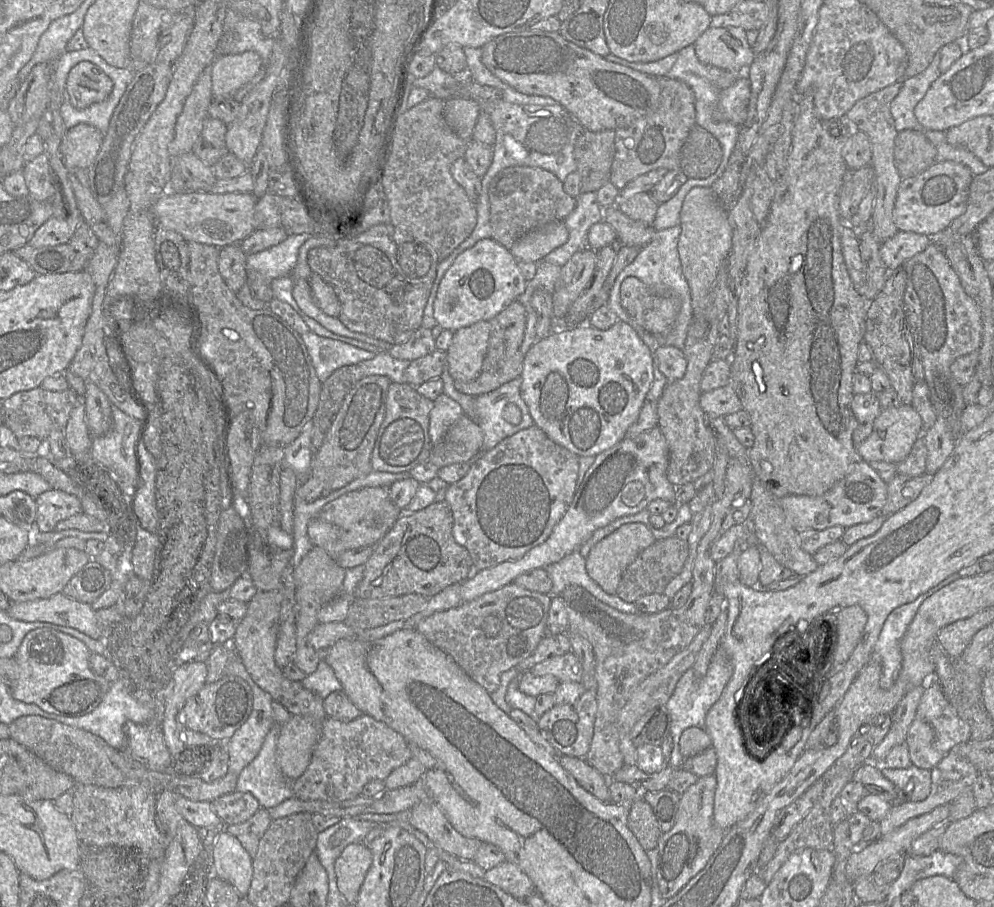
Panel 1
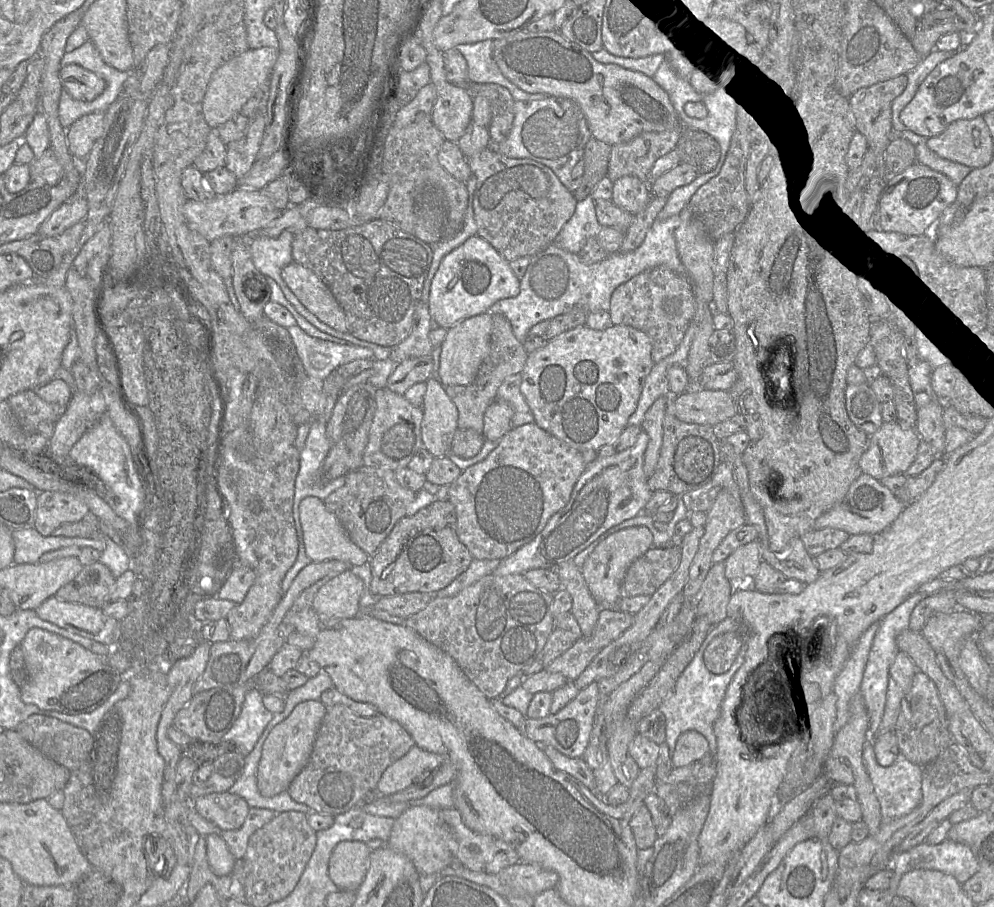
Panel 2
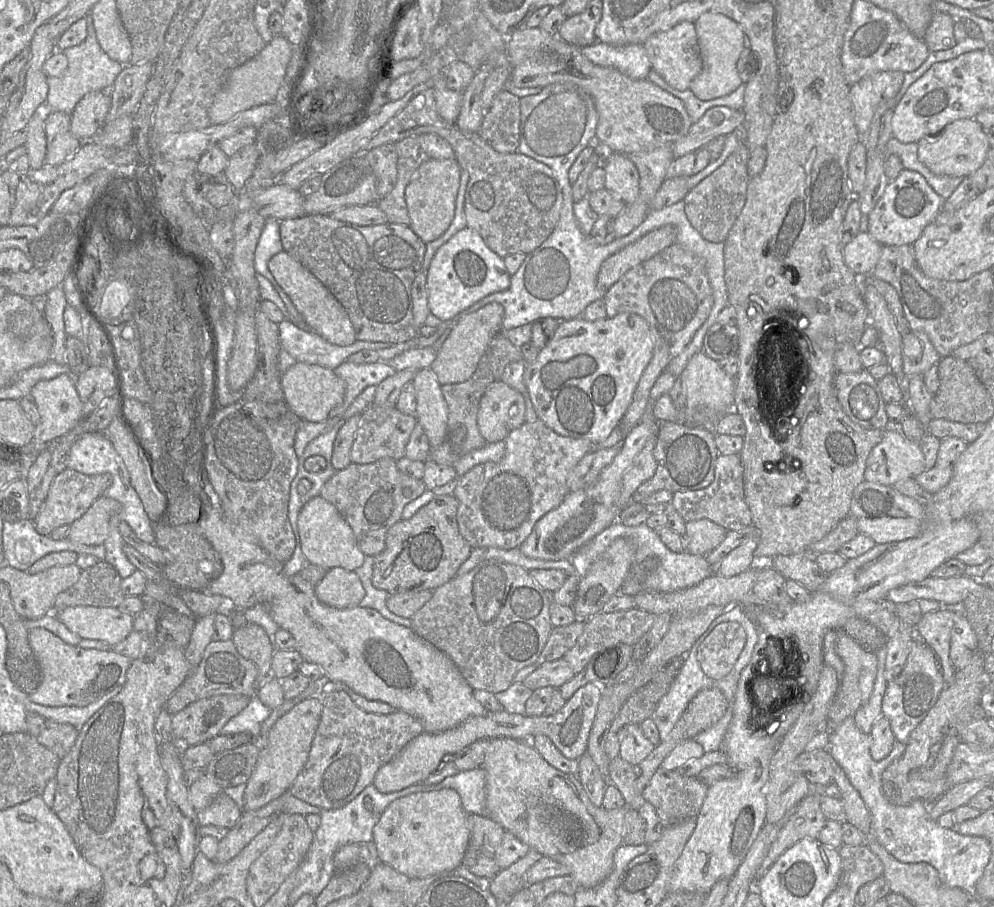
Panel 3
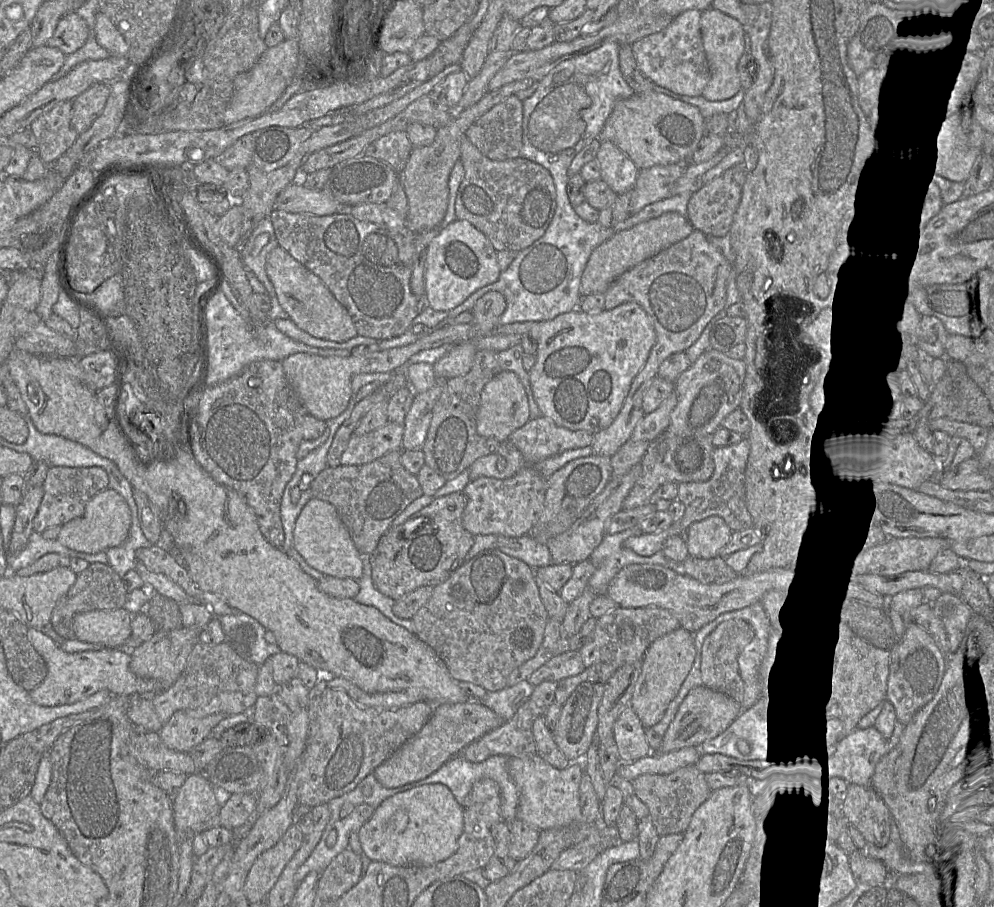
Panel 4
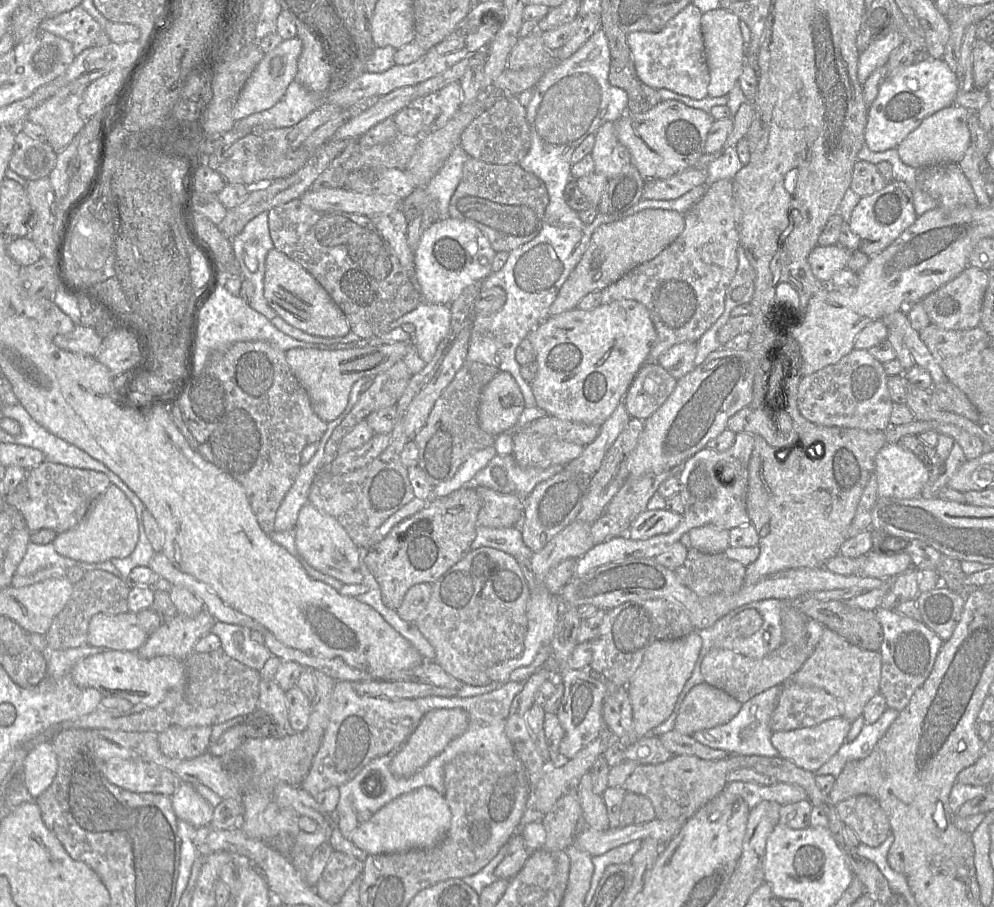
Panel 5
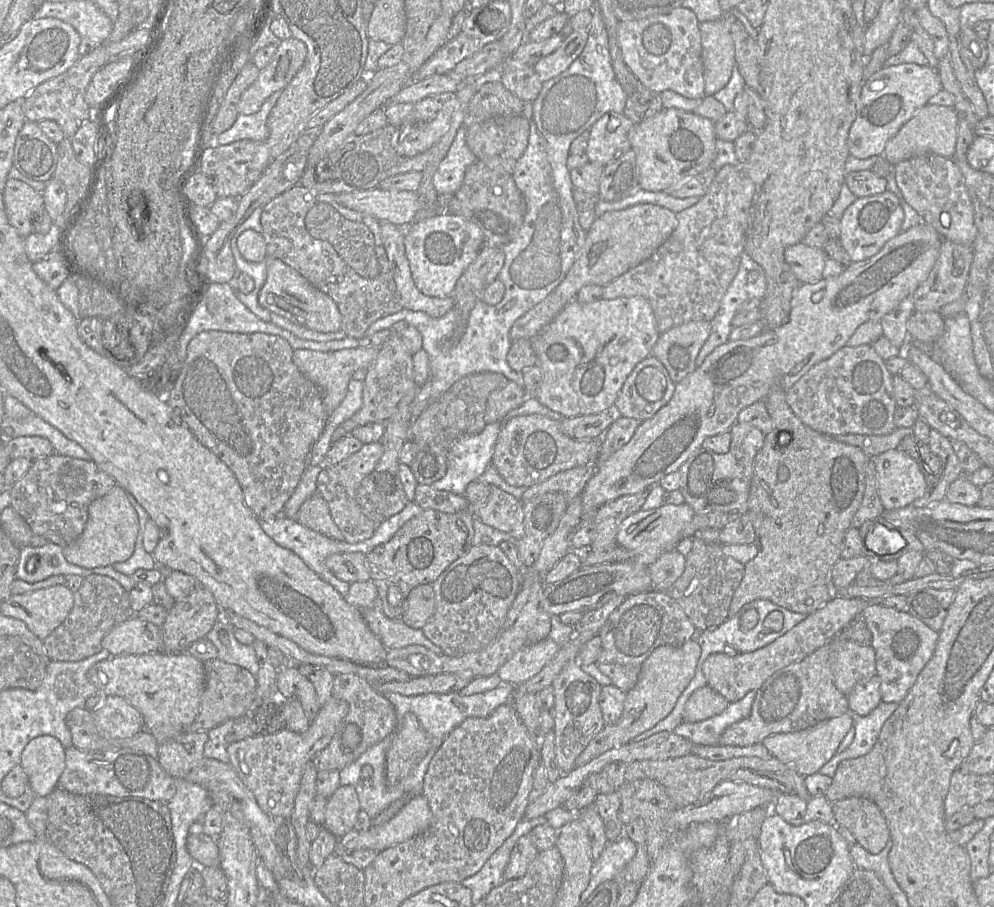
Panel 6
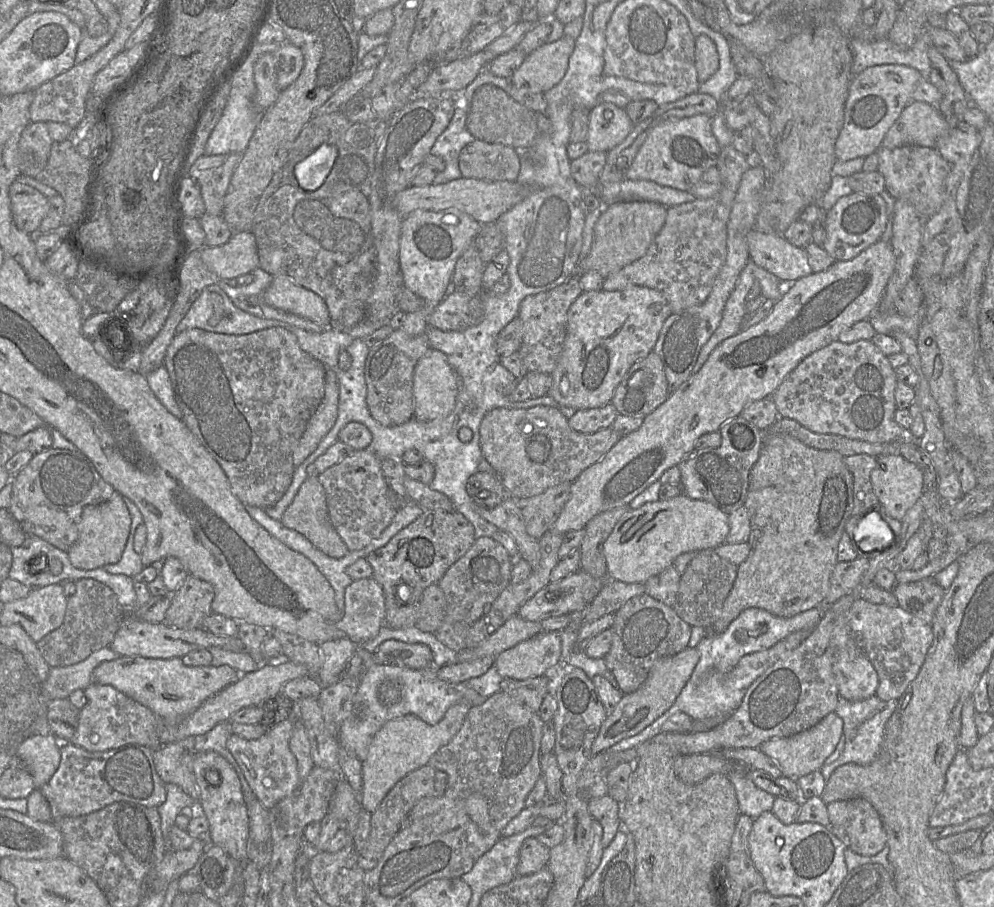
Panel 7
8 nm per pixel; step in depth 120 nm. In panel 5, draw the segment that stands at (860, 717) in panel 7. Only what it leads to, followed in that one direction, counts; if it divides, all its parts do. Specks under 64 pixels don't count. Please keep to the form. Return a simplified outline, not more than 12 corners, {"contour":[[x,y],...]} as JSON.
{"contour":[[887,707],[865,723],[814,776],[837,778],[848,762],[868,757],[898,714]]}

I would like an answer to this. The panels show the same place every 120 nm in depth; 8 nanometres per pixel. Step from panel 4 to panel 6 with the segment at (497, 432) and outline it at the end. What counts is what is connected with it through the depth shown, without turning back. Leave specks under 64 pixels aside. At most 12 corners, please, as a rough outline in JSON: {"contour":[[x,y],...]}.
{"contour":[[512,381],[493,391],[485,422],[491,424],[521,406],[525,388]]}

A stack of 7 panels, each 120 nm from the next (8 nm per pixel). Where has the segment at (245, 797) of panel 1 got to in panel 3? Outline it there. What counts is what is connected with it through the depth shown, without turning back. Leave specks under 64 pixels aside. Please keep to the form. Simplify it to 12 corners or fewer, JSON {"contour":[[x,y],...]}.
{"contour":[[221,792],[197,811],[199,826],[230,829],[243,813]]}

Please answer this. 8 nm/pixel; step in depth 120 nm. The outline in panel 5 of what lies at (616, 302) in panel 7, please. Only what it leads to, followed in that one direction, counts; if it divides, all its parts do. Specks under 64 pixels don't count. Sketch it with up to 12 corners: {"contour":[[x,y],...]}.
{"contour":[[643,304],[549,317],[527,338],[537,406],[601,426],[648,360]]}

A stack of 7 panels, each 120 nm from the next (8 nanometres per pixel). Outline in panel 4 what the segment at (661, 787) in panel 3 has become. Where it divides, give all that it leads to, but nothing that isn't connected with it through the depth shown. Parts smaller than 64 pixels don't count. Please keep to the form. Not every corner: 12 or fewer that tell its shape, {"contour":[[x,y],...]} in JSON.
{"contour":[[696,764],[632,781],[660,837],[712,793]]}

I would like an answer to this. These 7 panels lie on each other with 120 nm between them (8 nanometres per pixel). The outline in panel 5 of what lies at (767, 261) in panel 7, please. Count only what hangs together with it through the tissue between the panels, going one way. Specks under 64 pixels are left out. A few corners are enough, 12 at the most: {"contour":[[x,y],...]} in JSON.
{"contour":[[817,245],[808,256],[813,275],[828,284],[846,268],[849,250]]}

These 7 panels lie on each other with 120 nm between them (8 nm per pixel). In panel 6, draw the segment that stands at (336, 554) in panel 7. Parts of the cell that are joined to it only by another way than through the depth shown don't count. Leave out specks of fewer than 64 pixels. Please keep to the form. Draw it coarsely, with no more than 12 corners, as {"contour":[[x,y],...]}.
{"contour":[[318,492],[296,520],[328,538],[344,540],[327,501]]}

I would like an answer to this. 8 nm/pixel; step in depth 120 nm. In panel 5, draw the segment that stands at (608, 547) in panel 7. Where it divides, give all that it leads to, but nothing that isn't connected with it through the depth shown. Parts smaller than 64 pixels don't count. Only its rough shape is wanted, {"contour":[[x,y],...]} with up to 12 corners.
{"contour":[[666,509],[645,510],[627,534],[645,540],[675,529],[682,515]]}

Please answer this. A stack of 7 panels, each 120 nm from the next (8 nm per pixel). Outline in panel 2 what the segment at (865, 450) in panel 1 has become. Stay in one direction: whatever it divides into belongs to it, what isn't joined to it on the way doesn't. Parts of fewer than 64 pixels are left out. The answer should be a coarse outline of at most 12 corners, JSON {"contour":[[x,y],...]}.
{"contour":[[883,422],[860,458],[879,481],[905,473],[917,456],[915,428]]}

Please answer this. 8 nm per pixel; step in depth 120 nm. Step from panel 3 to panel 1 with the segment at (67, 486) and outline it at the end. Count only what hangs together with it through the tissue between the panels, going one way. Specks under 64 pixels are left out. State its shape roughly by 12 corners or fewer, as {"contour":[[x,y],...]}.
{"contour":[[61,490],[36,498],[34,532],[83,512],[81,500]]}

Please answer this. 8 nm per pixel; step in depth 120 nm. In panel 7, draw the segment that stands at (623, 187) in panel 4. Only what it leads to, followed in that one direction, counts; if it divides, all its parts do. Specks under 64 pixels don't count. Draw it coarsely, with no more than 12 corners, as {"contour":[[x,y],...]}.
{"contour":[[624,108],[589,111],[586,143],[608,152],[634,125]]}

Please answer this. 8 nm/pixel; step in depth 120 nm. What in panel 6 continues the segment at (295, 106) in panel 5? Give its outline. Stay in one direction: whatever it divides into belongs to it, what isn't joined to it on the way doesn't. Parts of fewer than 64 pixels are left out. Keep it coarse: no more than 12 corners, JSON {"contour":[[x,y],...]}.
{"contour":[[282,90],[258,112],[239,114],[228,130],[213,133],[210,146],[243,139],[264,142],[269,113]]}

